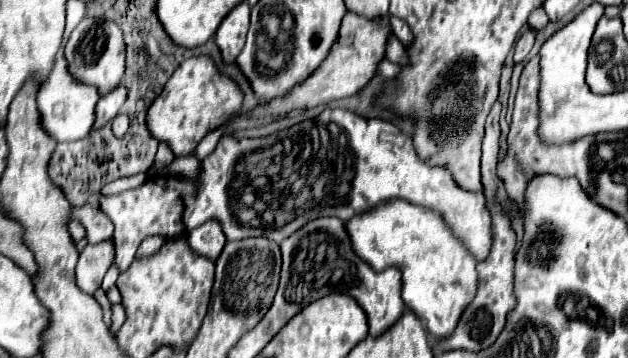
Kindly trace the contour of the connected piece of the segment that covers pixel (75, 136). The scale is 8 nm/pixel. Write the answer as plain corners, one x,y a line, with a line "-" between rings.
63,50
57,56
55,68
51,70
51,76
47,78
47,84
37,94
37,106
41,114
41,128
55,138
57,142
75,142
89,134
91,124
95,120
95,104
99,100
99,94
95,88
87,84
79,84
73,80
73,76
67,72
67,64
63,60

